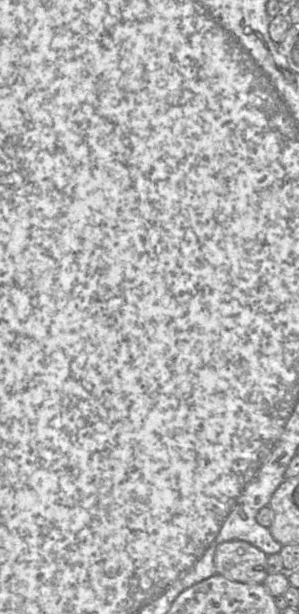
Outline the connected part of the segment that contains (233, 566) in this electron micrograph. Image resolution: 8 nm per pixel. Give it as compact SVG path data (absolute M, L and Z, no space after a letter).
M241 540L219 544L214 554L216 574L242 583L262 584L268 576L267 554Z

